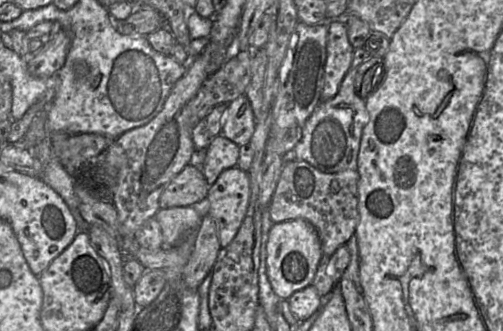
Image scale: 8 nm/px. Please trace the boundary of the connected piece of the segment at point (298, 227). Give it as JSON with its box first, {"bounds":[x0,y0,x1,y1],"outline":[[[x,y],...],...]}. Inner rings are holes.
{"bounds":[266,219,323,299],"outline":[[[303,219],[274,223],[269,231],[266,250],[267,276],[280,299],[288,299],[294,292],[312,284],[323,255],[316,230]]]}

